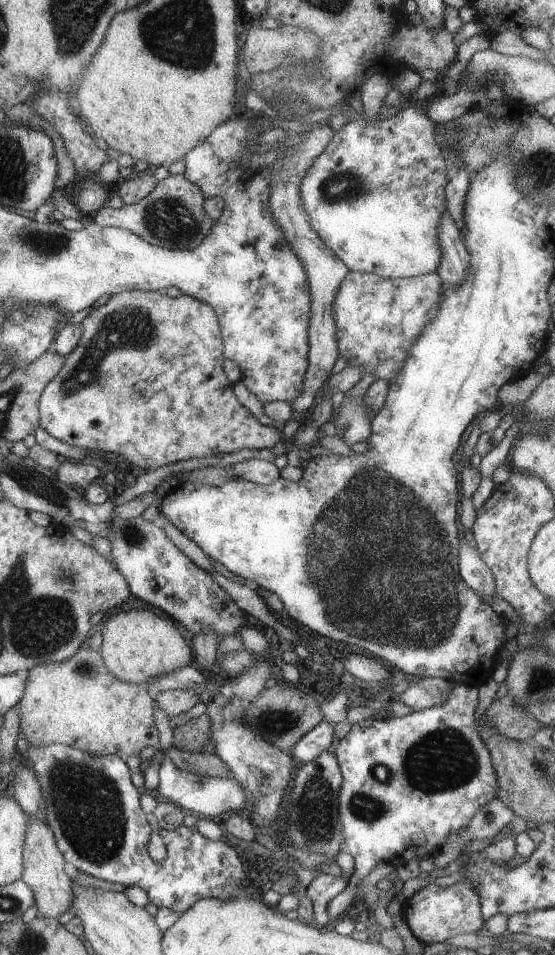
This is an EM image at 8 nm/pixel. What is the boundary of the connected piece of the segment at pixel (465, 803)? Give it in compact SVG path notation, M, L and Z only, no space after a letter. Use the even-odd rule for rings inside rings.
M453 683L446 700L437 707L412 711L398 718L365 720L353 724L351 731L340 739L334 752L343 774L339 822L343 826L343 850L354 857L355 871L348 886L328 904L331 920L345 915L362 877L373 871L375 864L384 861L398 867L414 858L435 858L450 835L458 835L481 807L497 798L497 774L474 719L477 706L478 687Z

